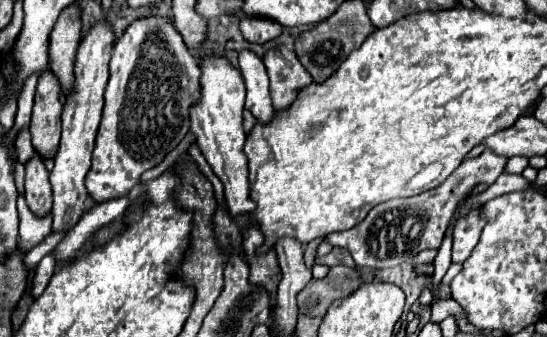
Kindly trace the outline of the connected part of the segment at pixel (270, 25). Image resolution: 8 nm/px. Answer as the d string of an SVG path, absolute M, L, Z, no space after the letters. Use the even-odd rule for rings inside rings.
M244 18L240 20L240 30L250 44L266 44L282 34L280 24L274 24L272 20L264 18Z

